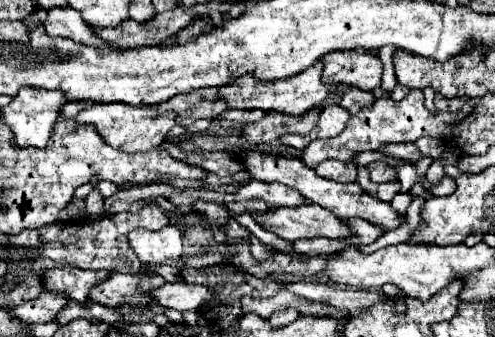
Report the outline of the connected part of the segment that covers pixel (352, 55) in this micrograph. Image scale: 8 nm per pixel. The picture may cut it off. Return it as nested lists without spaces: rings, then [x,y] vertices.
[[[334,50],[322,56],[322,82],[348,86],[358,90],[374,90],[380,86],[382,62],[362,50]]]

